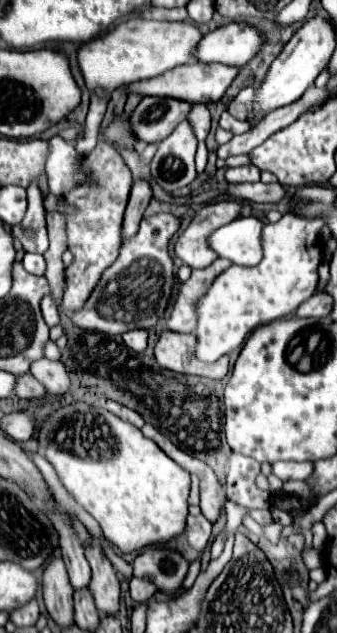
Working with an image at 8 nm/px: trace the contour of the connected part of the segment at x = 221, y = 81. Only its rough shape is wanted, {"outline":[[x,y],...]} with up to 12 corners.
{"outline":[[187,63],[129,93],[217,103],[239,67]]}

